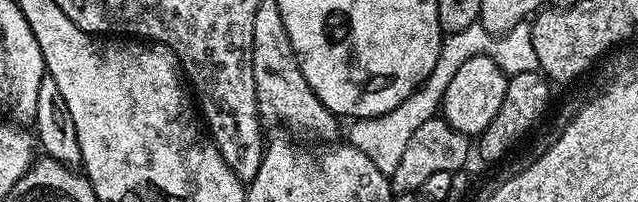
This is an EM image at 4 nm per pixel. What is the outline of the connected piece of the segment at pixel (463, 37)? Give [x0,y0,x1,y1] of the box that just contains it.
[350,22,540,177]

